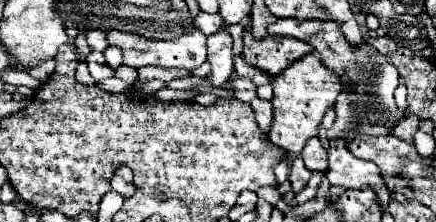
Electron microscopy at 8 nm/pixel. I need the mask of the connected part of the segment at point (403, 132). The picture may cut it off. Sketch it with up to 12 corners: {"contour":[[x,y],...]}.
{"contour":[[408,115],[398,123],[394,135],[408,143],[418,129],[418,117]]}

